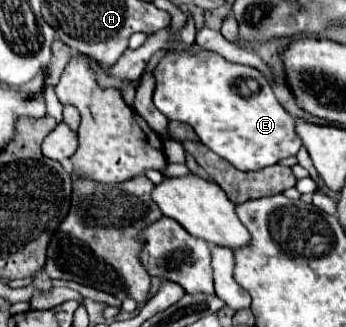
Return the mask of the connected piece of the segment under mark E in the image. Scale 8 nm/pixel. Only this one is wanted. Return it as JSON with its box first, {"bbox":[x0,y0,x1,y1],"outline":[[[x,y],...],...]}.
{"bbox":[152,51,302,171],"outline":[[[204,51],[202,55],[172,55],[166,53],[162,61],[152,71],[156,77],[154,87],[154,105],[160,113],[164,113],[170,121],[182,121],[192,125],[198,139],[216,155],[232,163],[240,171],[258,171],[262,167],[274,165],[284,157],[294,157],[302,141],[294,131],[294,117],[286,113],[286,109],[274,97],[274,91],[268,79],[254,67],[230,63],[218,53]]]}

